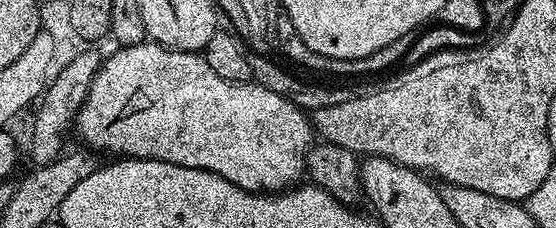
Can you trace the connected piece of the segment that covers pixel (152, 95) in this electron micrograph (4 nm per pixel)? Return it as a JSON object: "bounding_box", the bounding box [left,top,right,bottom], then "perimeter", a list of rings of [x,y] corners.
{"bounding_box":[76,39,316,193],"perimeter":[[[147,39],[141,45],[123,45],[113,50],[110,58],[103,60],[98,67],[98,73],[90,84],[90,93],[84,99],[82,110],[76,118],[76,134],[91,150],[99,154],[115,153],[118,159],[137,159],[140,161],[167,161],[180,167],[203,169],[209,173],[220,175],[232,183],[236,183],[249,193],[281,193],[291,187],[297,186],[307,172],[306,155],[312,148],[316,133],[312,128],[312,121],[299,105],[293,105],[287,97],[276,95],[276,91],[268,91],[263,85],[257,83],[243,83],[220,79],[212,67],[208,67],[205,56],[201,52],[185,53],[179,49],[166,49],[162,45],[155,45]]]}

